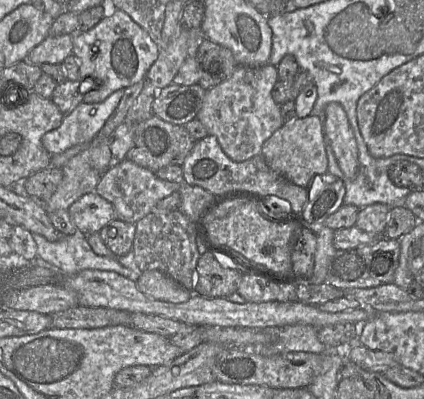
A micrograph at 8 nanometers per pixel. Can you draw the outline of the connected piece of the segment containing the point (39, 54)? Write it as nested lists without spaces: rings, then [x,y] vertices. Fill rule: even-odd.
[[[72,34],[48,35],[29,52],[26,61],[39,66],[44,63],[62,64],[65,58],[72,54],[72,50]]]

